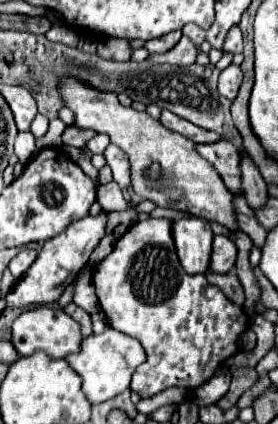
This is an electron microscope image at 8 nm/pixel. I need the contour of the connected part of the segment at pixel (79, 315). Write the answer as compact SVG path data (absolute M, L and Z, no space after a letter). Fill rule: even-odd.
M71 303L71 305L67 305L67 309L65 309L79 325L81 325L81 335L83 337L87 337L87 335L91 335L91 317L89 317L89 313L87 311L83 311L81 307L77 307L75 303Z

